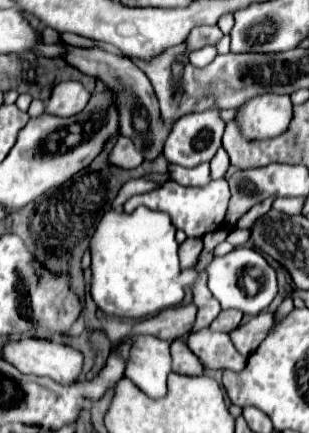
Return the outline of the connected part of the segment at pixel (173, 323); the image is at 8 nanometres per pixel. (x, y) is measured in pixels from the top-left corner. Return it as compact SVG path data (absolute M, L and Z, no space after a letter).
M195 303L181 305L181 307L169 307L169 309L161 311L159 315L137 323L131 333L133 335L137 335L137 333L155 335L159 339L173 341L173 339L179 339L193 329L195 315L197 315Z

